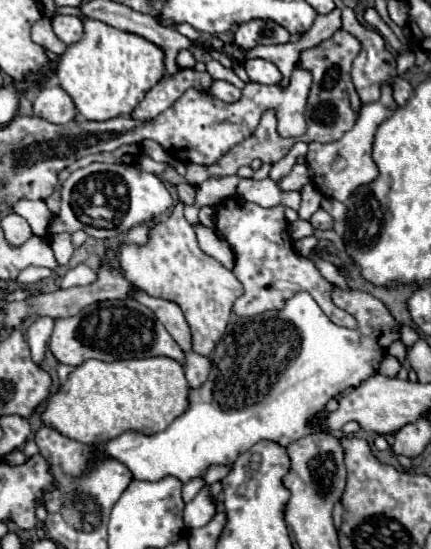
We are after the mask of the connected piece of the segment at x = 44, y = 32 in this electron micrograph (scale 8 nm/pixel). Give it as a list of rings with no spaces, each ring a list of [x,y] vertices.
[[[42,17],[34,27],[32,27],[32,41],[40,45],[46,51],[52,51],[54,55],[60,55],[66,51],[66,45],[54,35],[52,23],[48,17]]]

